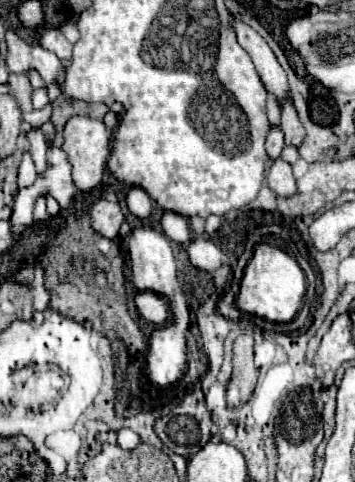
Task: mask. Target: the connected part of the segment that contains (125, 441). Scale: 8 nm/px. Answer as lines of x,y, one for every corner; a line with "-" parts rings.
122,428
118,432
118,446
122,450
134,450
140,444
140,436
134,434
130,428

